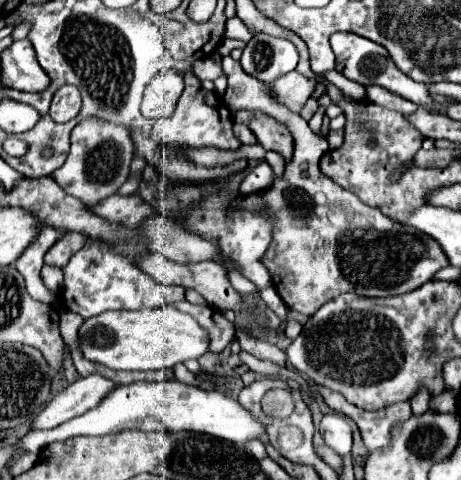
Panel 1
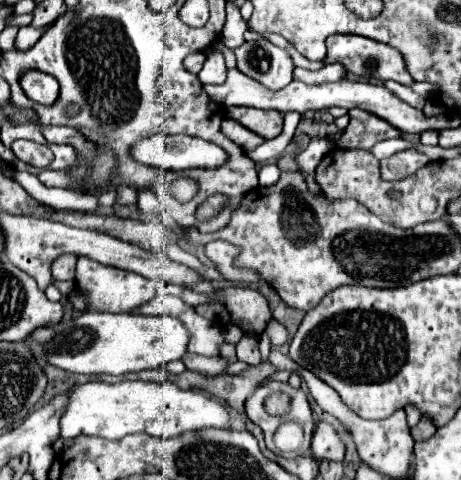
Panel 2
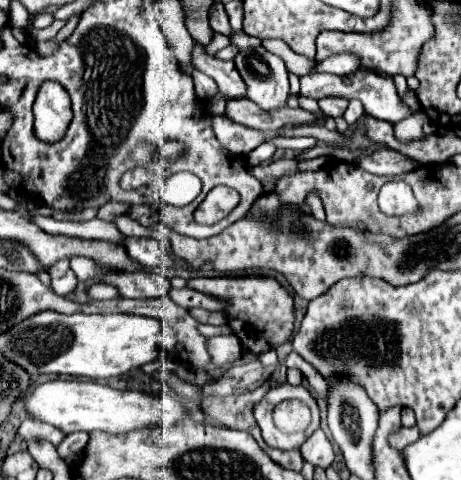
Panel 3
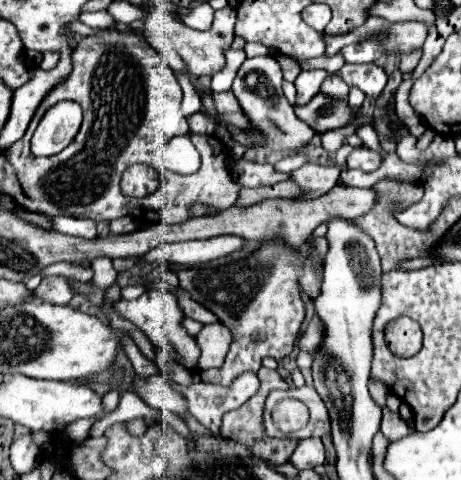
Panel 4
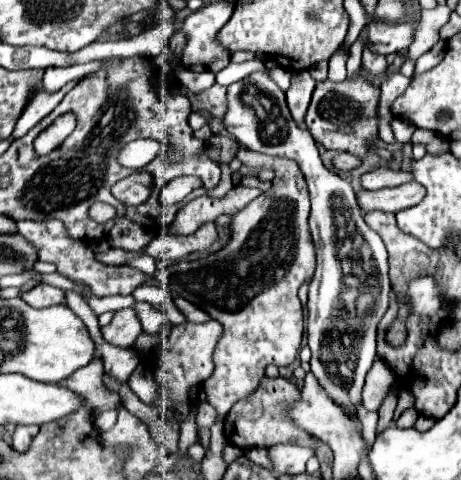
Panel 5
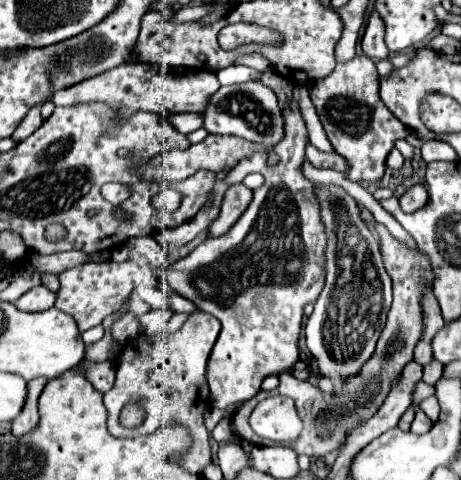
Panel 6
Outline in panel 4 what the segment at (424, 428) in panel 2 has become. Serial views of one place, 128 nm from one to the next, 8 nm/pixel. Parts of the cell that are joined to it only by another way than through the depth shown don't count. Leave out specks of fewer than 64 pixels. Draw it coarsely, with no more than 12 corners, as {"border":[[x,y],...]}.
{"border":[[382,412],[388,440],[400,440],[412,432],[398,412]]}

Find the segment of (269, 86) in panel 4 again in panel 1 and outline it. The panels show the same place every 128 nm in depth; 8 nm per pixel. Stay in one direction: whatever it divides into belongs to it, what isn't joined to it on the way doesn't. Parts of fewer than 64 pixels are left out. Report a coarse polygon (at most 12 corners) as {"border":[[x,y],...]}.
{"border":[[254,36],[242,52],[246,74],[272,84],[298,64],[292,42]]}

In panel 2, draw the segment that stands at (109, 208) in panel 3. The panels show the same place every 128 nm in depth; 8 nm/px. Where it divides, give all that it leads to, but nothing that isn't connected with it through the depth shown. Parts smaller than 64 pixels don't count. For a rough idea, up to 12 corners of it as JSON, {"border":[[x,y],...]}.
{"border":[[130,186],[116,190],[116,204],[136,204],[138,194]]}

